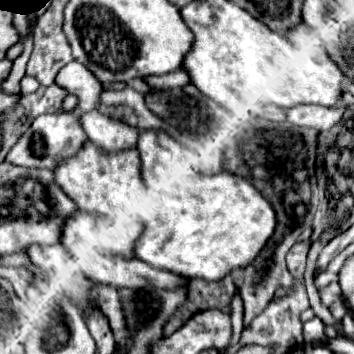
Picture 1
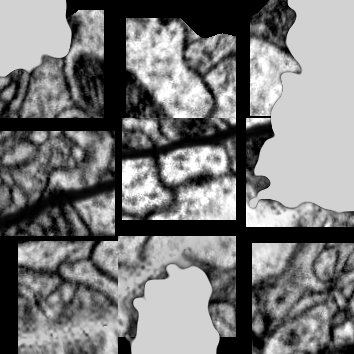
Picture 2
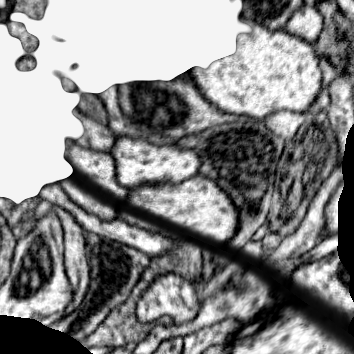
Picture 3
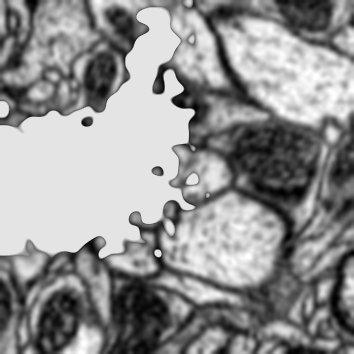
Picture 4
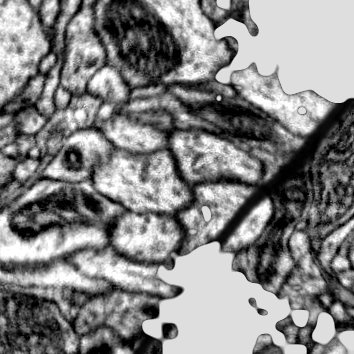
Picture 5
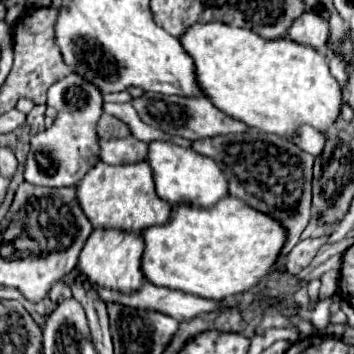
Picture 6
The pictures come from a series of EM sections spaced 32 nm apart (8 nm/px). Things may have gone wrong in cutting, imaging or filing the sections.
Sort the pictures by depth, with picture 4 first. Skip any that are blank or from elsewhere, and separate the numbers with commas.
4, 6, 3, 2, 1, 5

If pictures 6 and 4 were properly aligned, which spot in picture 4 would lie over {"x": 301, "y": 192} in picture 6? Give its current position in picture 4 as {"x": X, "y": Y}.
{"x": 308, "y": 185}

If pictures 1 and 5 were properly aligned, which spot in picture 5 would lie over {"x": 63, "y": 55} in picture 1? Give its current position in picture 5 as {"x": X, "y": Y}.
{"x": 97, "y": 58}

